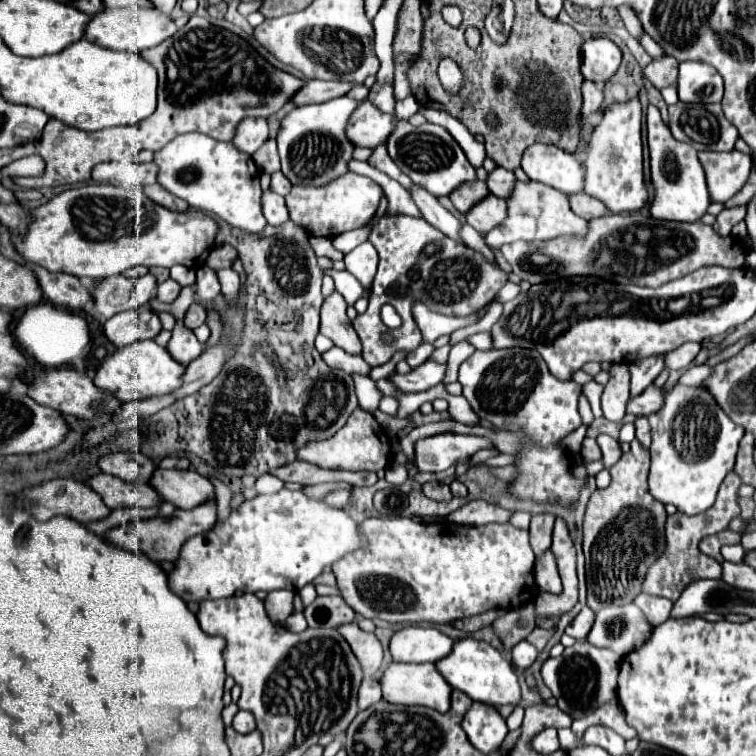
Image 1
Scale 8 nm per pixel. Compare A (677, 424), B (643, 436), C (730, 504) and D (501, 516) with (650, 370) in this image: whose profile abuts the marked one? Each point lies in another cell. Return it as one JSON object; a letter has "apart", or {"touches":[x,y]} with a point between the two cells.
{"A":"apart","B":"apart","C":"apart","D":"apart"}

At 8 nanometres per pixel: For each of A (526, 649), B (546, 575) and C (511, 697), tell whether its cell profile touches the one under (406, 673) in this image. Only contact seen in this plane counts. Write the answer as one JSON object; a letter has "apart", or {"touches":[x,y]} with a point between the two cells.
{"A":"apart","B":"apart","C":{"touches":[443,676]}}

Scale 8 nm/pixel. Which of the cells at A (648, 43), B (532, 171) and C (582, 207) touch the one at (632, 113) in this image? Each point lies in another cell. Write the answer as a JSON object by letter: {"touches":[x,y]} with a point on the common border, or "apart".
{"A":"apart","B":{"touches":[584,175]},"C":{"touches":[599,200]}}

